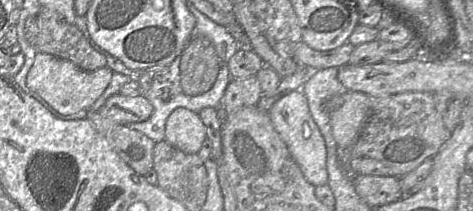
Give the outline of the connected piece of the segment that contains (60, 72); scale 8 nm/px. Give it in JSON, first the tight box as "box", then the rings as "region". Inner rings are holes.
{"box":[26,52,113,115],"region":[[[37,52],[26,77],[27,86],[39,94],[57,112],[70,115],[87,110],[100,97],[111,82],[113,71],[104,67],[92,72],[79,69],[69,60]]]}

